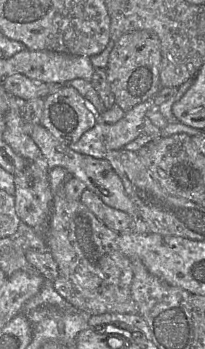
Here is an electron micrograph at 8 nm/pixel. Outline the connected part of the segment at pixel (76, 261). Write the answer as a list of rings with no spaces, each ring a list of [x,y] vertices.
[[[64,185],[58,188],[46,235],[46,246],[58,266],[54,289],[87,316],[105,313],[138,314],[131,296],[133,266],[118,246],[119,234],[106,227],[79,200],[67,198]]]

